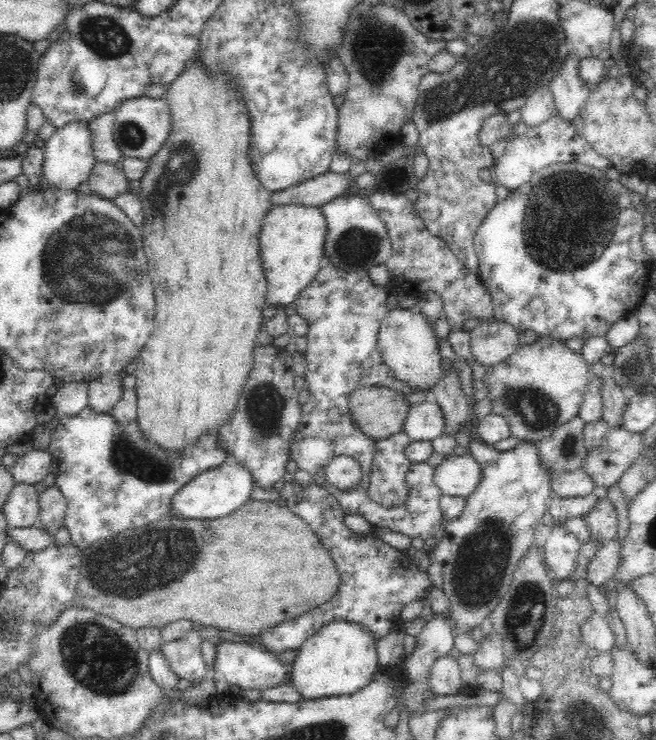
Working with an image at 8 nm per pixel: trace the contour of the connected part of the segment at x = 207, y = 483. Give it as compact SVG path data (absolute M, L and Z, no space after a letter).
M230 460L210 470L197 474L190 482L180 487L173 494L169 504L172 517L206 520L220 518L240 508L248 499L253 489L252 475L238 463Z

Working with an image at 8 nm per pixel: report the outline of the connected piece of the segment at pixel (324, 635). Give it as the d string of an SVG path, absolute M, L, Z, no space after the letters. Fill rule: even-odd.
M344 620L327 622L296 650L290 682L304 699L354 694L372 680L372 674L379 666L377 640L360 623Z

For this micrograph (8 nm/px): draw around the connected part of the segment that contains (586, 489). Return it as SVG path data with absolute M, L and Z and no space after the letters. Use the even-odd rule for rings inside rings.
M580 466L578 470L570 470L570 472L560 470L550 475L549 485L552 495L562 498L582 497L592 493L595 486L587 472L584 472L583 466Z

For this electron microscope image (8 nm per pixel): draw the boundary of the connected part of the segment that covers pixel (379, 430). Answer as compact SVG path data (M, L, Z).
M362 385L349 396L354 424L374 440L402 431L410 405L403 393L381 386Z

